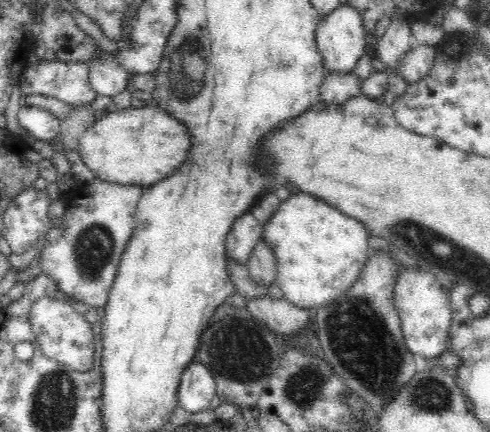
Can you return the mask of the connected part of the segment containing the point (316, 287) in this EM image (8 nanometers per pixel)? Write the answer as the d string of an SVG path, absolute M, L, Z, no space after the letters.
M302 191L290 195L280 203L280 208L274 212L274 216L264 224L264 234L261 239L273 249L277 261L277 278L275 283L284 293L283 299L288 300L297 308L312 308L326 305L334 298L341 296L360 278L360 272L369 260L370 248L368 244L368 232L364 223L352 218L336 207L326 203L316 196Z

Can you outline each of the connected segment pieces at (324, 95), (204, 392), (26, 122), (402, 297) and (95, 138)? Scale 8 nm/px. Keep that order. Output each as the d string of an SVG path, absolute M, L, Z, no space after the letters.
M325 70L319 100L328 104L344 104L346 100L362 93L361 82L355 74L340 74Z
M198 360L186 366L177 389L177 405L191 413L208 409L210 402L217 395L214 376Z
M22 103L17 118L22 128L38 140L52 142L60 132L61 117L38 106Z
M402 266L394 285L394 301L406 346L413 355L430 359L448 349L452 310L448 292L432 272Z
M157 104L110 110L83 132L78 151L100 180L145 188L178 170L189 155L189 148L189 132L185 126Z

